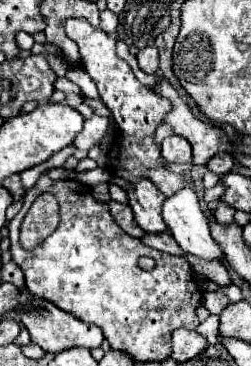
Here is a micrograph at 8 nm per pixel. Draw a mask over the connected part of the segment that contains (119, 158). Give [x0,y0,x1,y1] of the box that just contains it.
[64,18,182,196]

